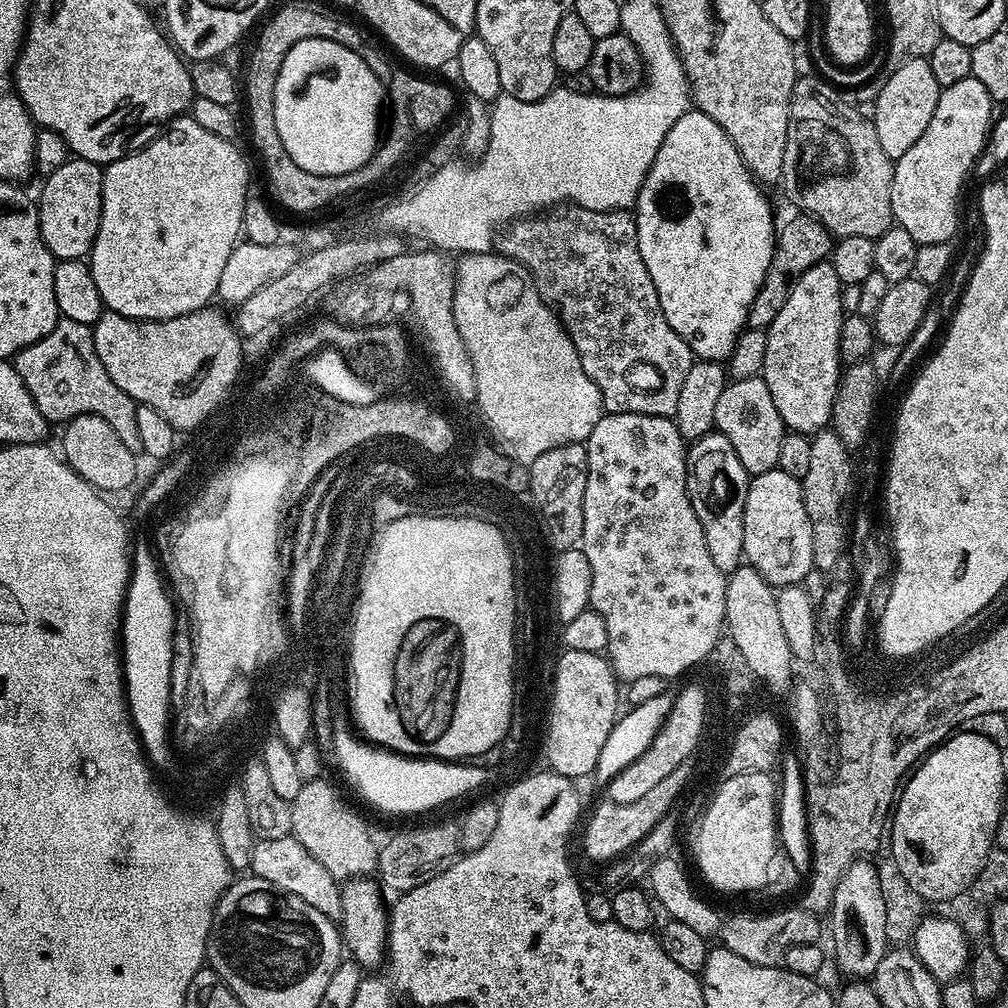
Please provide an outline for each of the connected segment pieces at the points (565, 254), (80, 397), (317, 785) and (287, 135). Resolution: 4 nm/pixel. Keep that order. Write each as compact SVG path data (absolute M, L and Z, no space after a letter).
M556 206L543 214L511 221L495 237L494 248L499 255L518 261L532 275L540 297L556 309L570 342L574 342L574 350L578 350L586 378L590 378L602 394L605 413L637 412L675 417L678 393L694 357L690 346L674 334L662 314L658 290L654 290L650 270L646 270L646 262L642 262L642 254L638 254L636 221L627 211L595 212L575 206Z
M62 318L56 323L54 330L50 330L50 334L46 334L44 338L38 338L38 342L24 349L28 352L26 390L30 390L30 398L34 398L34 406L38 406L45 420L67 422L82 414L94 414L113 428L114 434L118 434L118 438L125 444L126 450L140 452L142 438L138 438L138 416L136 414L138 405L130 398L130 394L118 390L118 386L114 386L114 378L106 374L106 366L102 366L102 358L98 358L94 350L94 338L89 325Z
M324 778L305 780L298 790L298 796L290 803L292 806L292 830L295 836L322 866L326 866L328 873L337 882L353 878L368 878L376 872L376 857L378 844L372 841L364 820L336 793L332 784L327 784Z
M306 38L306 42L290 46L274 86L274 122L286 154L310 174L346 174L362 167L378 145L380 92L382 96L382 81L370 72L370 66L354 50L326 38Z

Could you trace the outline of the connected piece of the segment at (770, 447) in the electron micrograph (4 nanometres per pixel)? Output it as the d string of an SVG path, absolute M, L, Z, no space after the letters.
M763 375L725 383L722 395L718 397L718 407L714 410L714 428L730 438L730 446L734 446L734 454L738 454L738 462L742 462L749 477L776 467L786 429L778 414L778 406L774 406L774 398L770 398L770 386L766 386Z

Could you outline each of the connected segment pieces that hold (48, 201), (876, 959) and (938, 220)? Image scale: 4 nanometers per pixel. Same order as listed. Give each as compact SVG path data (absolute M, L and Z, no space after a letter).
M69 158L62 166L43 181L44 189L38 196L38 211L40 213L40 233L46 246L52 251L57 261L84 260L91 253L92 243L98 234L100 225L100 211L102 210L102 182L104 181L104 168L89 160Z
M871 859L855 860L834 890L832 916L832 952L844 978L871 978L883 956L889 952L886 906L879 889L877 865Z
M967 76L962 82L954 82L954 86L943 89L938 98L938 106L934 106L934 115L926 122L926 131L902 158L894 161L892 170L892 219L899 227L914 238L916 245L949 242L956 232L956 223L960 216L956 213L956 203L960 200L960 191L964 188L964 179L976 167L976 161L985 149L989 131L994 123L994 101L986 94L986 86L978 82L978 78Z

